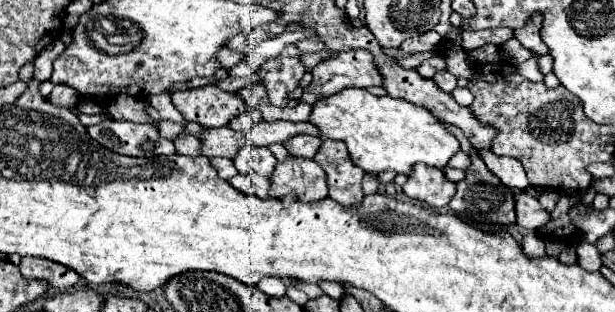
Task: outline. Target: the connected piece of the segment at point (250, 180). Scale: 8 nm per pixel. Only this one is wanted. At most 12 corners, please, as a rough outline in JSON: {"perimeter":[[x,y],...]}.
{"perimeter":[[238,173],[230,185],[246,195],[270,199],[270,179]]}

